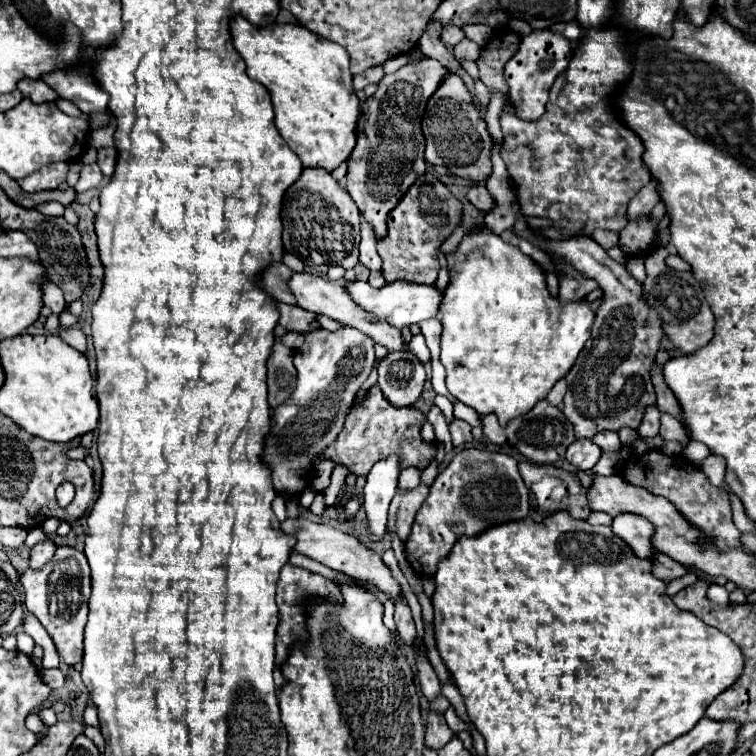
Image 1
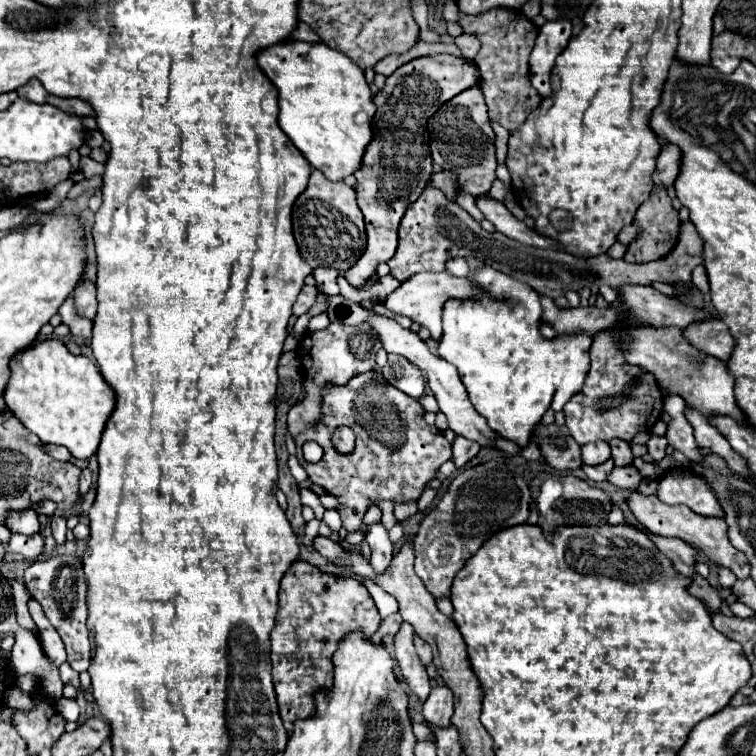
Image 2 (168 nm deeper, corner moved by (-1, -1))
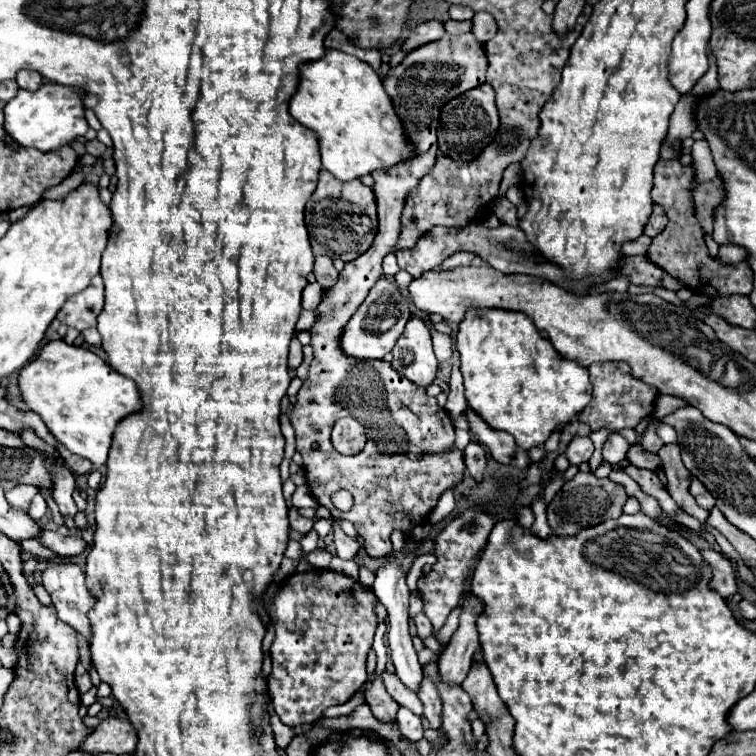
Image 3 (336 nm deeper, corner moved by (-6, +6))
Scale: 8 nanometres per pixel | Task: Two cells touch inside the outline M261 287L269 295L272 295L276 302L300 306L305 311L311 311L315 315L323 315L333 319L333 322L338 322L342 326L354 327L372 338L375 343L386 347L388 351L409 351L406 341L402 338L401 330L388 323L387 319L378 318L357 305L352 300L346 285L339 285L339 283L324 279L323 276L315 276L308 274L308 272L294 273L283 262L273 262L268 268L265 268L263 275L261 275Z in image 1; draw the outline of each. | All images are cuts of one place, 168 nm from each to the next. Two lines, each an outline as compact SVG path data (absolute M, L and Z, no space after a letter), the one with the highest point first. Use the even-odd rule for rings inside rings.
M273 262L265 268L261 275L261 287L276 299L276 302L287 303L287 305L298 306L295 294L291 293L289 286L293 270L289 269L283 262Z
M308 272L294 273L290 278L289 286L291 293L295 294L298 306L305 311L311 311L315 315L323 315L333 322L338 322L342 326L354 327L354 329L368 335L375 343L383 345L388 351L402 352L409 351L406 346L406 341L402 338L400 329L388 323L387 319L378 318L376 315L369 313L360 307L352 300L352 296L348 291L347 286L339 285L339 283L324 279L323 276L315 276Z

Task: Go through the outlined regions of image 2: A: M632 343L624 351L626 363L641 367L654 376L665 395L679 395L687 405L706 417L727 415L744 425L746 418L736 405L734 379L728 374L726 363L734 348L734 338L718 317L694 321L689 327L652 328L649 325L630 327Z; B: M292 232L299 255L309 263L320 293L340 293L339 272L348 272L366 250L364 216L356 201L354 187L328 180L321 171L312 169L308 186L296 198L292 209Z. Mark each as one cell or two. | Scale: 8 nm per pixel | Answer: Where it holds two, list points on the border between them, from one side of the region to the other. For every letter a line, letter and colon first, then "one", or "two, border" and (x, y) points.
A: two, border (682, 329), (683, 335), (694, 347), (704, 353), (713, 355), (725, 363)
B: two, border (312, 269), (320, 266), (333, 267), (338, 272)

